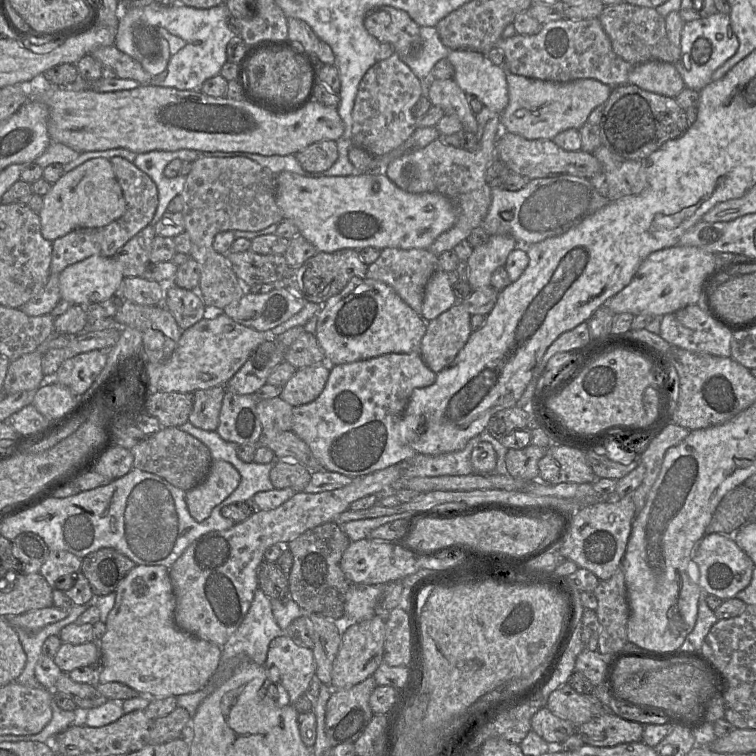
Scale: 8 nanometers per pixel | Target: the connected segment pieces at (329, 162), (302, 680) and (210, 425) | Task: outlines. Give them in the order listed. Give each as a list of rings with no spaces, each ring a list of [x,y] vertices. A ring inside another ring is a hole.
[[[334,140],[315,142],[295,156],[307,172],[323,172],[331,168],[339,157],[337,142]]]
[[[287,635],[270,642],[264,666],[271,684],[281,684],[286,689],[291,705],[307,691],[315,675],[313,650],[297,645]]]
[[[225,386],[195,391],[190,423],[202,430],[217,431],[224,394]]]

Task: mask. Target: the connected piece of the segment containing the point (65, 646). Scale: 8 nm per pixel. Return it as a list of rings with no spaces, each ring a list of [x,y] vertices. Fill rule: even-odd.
[[[96,641],[80,645],[62,642],[53,660],[63,673],[69,673],[82,666],[97,667],[99,644]]]

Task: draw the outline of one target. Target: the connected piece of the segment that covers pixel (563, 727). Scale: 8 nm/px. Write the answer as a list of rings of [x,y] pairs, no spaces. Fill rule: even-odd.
[[[543,707],[532,716],[531,730],[546,742],[562,743],[576,732],[576,726]]]

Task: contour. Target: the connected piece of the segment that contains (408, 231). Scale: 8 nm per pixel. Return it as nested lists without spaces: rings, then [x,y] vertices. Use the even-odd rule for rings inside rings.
[[[283,171],[276,175],[276,203],[283,219],[292,221],[299,234],[315,246],[318,252],[332,253],[344,249],[367,247],[429,249],[433,242],[456,222],[456,209],[439,193],[413,194],[396,186],[383,171],[350,176],[307,177]]]

